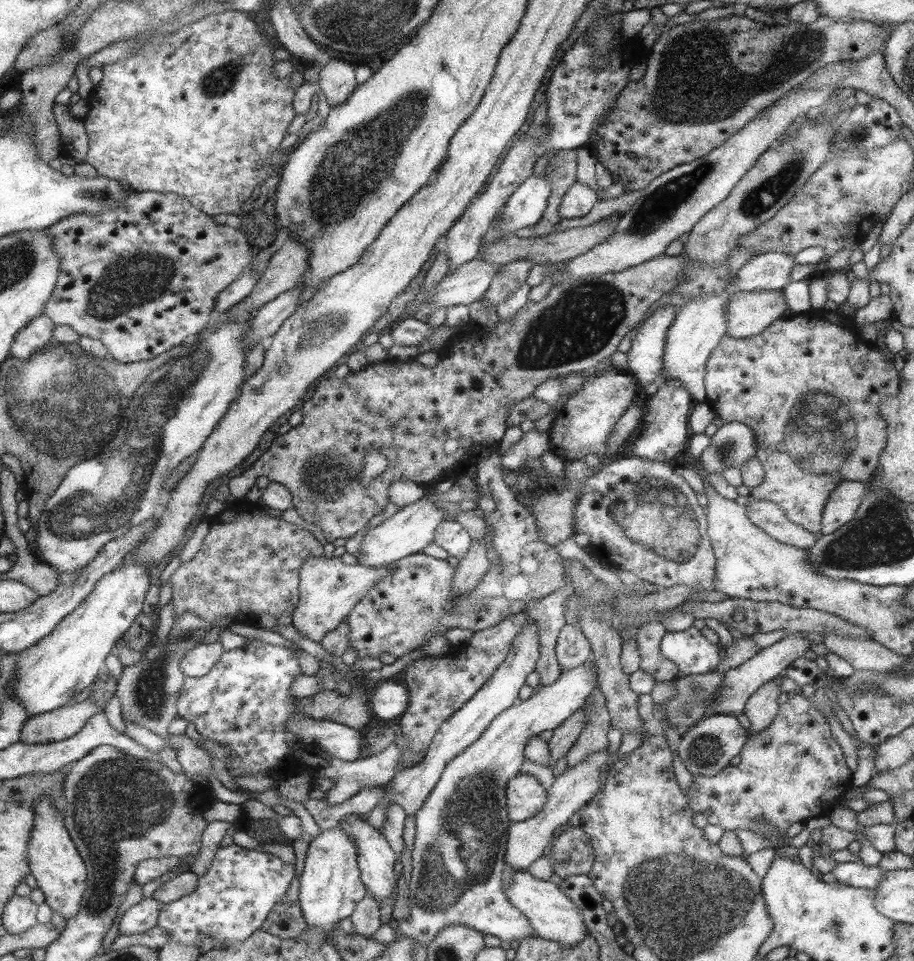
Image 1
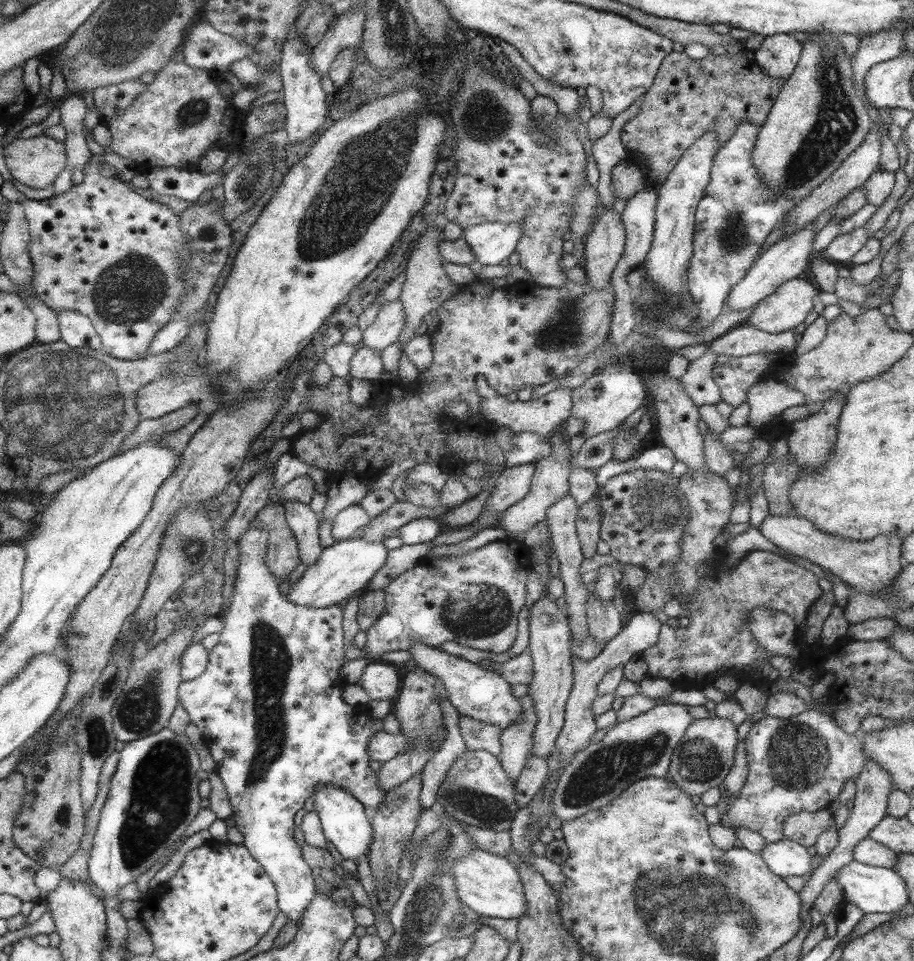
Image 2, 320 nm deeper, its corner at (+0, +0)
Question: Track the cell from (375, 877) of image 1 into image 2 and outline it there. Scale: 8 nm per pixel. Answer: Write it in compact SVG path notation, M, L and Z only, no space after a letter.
M317 785L313 789L313 810L317 813L324 837L344 859L355 860L368 852L372 842L371 821L364 813L364 805L342 787Z

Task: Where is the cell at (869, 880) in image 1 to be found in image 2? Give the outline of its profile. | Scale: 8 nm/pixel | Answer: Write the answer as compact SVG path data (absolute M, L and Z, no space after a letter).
M782 838L780 841L765 843L758 854L767 863L769 870L779 878L785 876L809 875L810 856L805 848L792 840Z

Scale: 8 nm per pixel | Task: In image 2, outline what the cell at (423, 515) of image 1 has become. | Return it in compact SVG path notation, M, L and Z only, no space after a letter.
M352 536L350 540L335 541L324 548L315 565L309 565L301 576L289 585L285 599L297 607L326 608L338 605L341 600L351 598L354 594L362 593L372 577L380 570L388 558L389 551L383 542L367 543Z

